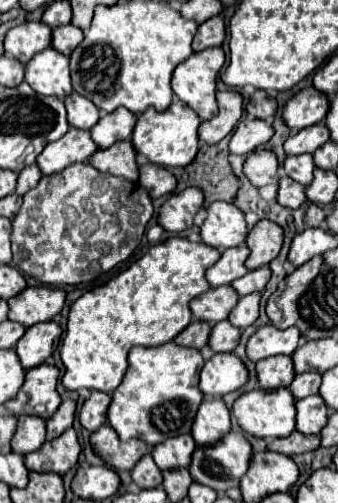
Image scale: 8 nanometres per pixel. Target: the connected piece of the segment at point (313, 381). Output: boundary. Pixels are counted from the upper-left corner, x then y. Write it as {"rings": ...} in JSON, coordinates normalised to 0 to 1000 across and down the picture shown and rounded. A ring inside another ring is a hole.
{"rings":[[[941,740],[882,744],[882,748],[870,751],[870,759],[858,763],[858,779],[888,795],[888,791],[905,791],[905,787],[941,783],[947,759],[953,759],[953,748],[947,748]]]}

